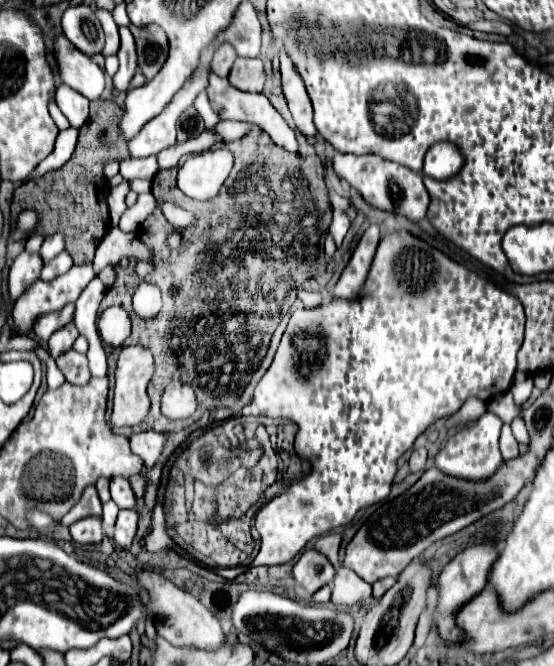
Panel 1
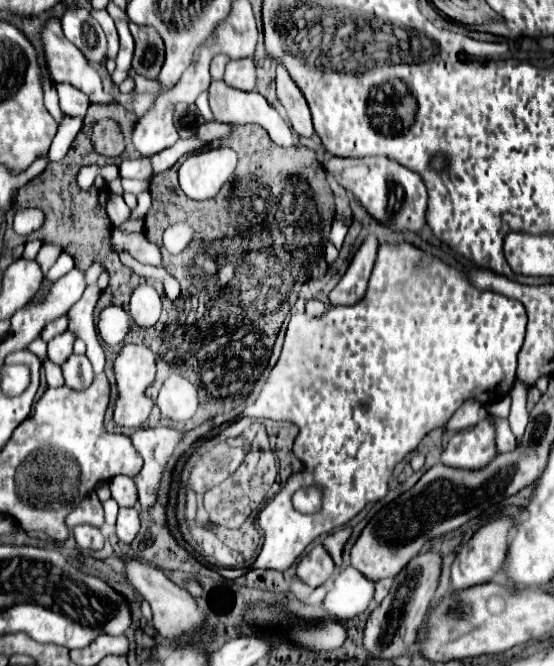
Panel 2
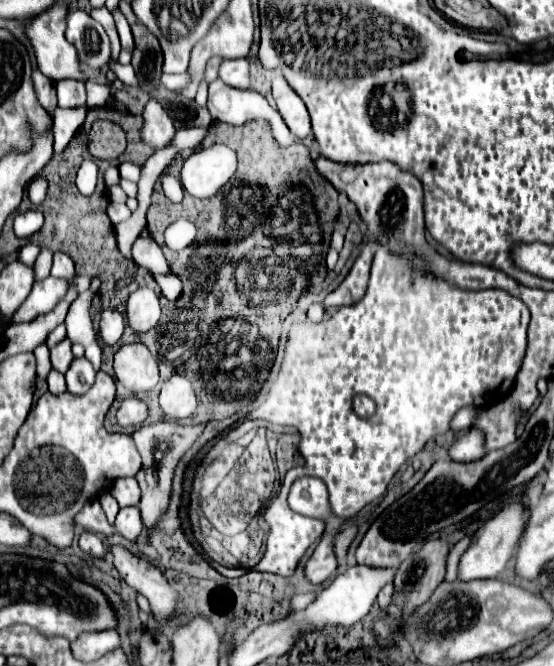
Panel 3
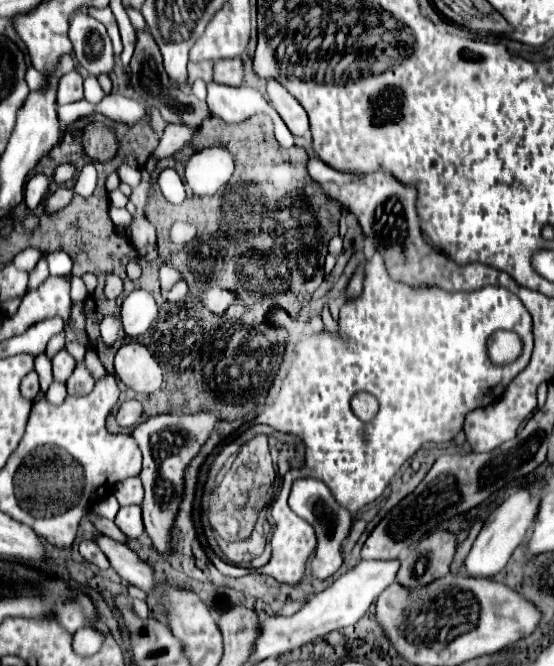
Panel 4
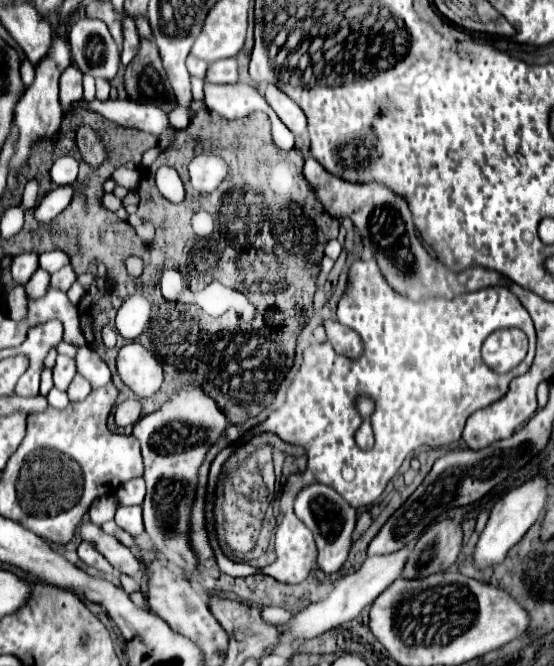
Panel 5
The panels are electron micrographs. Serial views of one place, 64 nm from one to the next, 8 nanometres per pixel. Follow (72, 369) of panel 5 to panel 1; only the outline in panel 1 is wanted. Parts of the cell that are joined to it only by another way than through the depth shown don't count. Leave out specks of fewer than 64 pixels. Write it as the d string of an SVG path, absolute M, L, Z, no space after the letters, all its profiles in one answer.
M68 324L68 326L60 328L60 330L56 330L52 334L52 338L48 340L48 352L50 352L50 356L56 360L64 352L68 352L72 348L72 344L74 344L76 338L78 338L78 330L74 328L74 324Z

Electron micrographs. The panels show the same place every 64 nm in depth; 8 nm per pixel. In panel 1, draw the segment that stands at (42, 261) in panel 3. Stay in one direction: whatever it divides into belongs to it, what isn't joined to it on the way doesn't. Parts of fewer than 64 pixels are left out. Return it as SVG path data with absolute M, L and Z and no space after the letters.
M56 232L56 234L52 234L52 236L48 236L48 238L44 240L44 244L42 244L42 248L40 248L40 258L42 258L44 264L46 264L48 260L56 258L62 250L64 250L64 236L62 236L60 232Z

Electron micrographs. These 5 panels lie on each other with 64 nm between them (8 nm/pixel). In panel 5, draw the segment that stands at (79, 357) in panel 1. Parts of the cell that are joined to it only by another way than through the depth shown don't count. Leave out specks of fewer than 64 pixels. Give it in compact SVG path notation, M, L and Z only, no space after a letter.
M76 374L74 380L72 380L72 384L70 384L70 388L68 388L68 398L70 398L72 402L84 400L84 398L90 394L90 390L92 390L92 388L90 388L88 380L82 378L80 374Z

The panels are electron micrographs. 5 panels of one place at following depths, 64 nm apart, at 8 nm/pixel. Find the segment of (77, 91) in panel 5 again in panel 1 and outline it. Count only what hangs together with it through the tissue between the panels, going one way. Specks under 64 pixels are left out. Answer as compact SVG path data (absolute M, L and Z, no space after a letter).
M66 84L56 88L56 104L74 128L80 128L88 120L88 100L86 100L86 96L68 88Z

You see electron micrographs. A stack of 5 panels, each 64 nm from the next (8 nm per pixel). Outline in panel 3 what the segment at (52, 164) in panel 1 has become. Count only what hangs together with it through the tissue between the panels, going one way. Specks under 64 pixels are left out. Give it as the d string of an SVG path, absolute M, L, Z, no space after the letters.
M56 108L54 118L54 152L62 152L74 132L82 126L88 108Z

